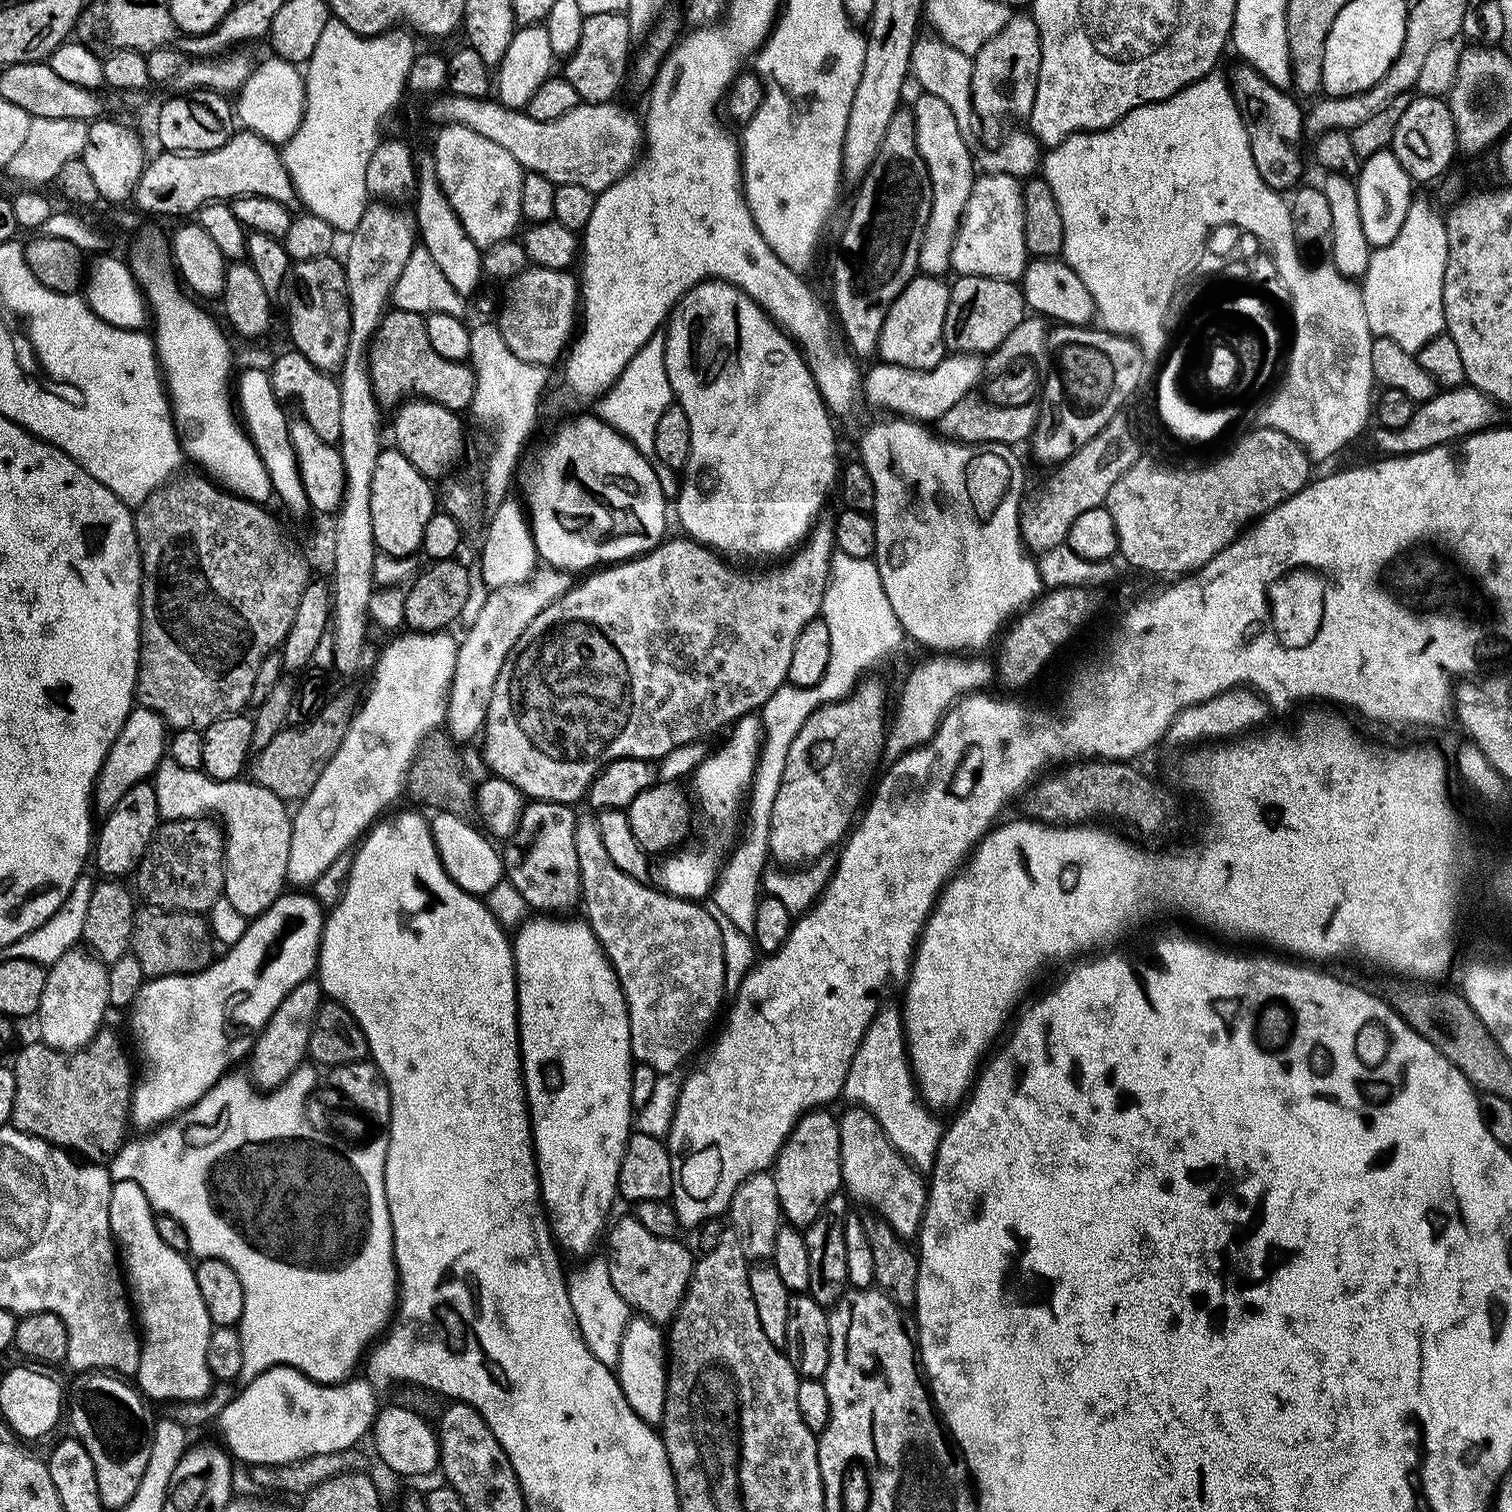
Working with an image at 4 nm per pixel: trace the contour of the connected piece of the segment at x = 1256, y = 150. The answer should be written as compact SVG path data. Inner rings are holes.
M1241 63L1230 75L1230 93L1244 117L1248 131L1250 150L1254 154L1254 166L1262 174L1262 182L1281 194L1295 189L1301 183L1300 175L1304 172L1304 160L1300 157L1300 143L1306 140L1304 134L1305 113L1288 97L1283 88L1271 84L1258 70L1246 63Z

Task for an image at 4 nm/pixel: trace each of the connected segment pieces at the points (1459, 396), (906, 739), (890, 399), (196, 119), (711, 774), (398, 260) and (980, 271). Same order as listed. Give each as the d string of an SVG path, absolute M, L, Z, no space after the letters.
M1461 386L1459 388L1440 390L1437 391L1434 398L1430 398L1427 402L1417 407L1416 413L1412 415L1410 422L1406 422L1406 426L1395 430L1380 428L1377 431L1376 444L1384 451L1381 453L1395 454L1396 456L1411 456L1413 452L1425 452L1431 448L1448 446L1453 443L1451 440L1460 442L1477 432L1485 431L1490 424L1490 421L1488 421L1488 407L1490 407L1488 395L1478 391L1477 388Z
M936 654L933 660L928 660L925 664L920 664L908 676L908 681L904 684L904 694L900 698L900 709L896 712L896 717L891 717L890 727L886 732L886 748L892 754L903 754L913 748L928 743L932 735L936 733L936 727L940 724L948 709L961 699L969 691L968 688L968 668L963 664L963 659L953 658L948 654Z
M948 354L938 363L921 370L916 366L905 366L891 362L876 362L869 372L862 376L862 386L866 396L878 404L893 404L901 408L901 413L912 418L933 416L939 418L950 406L954 406L973 391L972 388L985 375L986 368L981 357L976 354Z
M192 90L187 94L176 94L160 108L156 116L156 136L160 139L160 148L166 152L195 154L213 152L227 144L234 135L234 108L227 104L219 92Z
M749 714L746 716L740 717L739 720L735 721L734 727L731 729L732 732L732 737L729 738L728 741L725 742L724 748L720 748L717 750L716 753L713 754L713 756L704 756L703 759L701 759L700 764L697 765L695 771L694 771L694 778L696 778L696 796L695 799L698 801L700 799L700 804L702 807L704 807L704 812L708 816L712 816L712 820L714 823L718 824L732 824L736 820L736 815L739 814L740 812L740 799L742 801L745 799L746 793L749 791L750 785L753 783L753 776L756 773L756 765L757 765L757 760L760 756L760 749L762 745L762 720L759 715L756 714Z
M372 202L369 203L368 209L364 211L362 222L351 233L348 244L348 257L343 257L342 263L344 273L348 279L348 301L350 302L350 342L348 343L348 353L344 359L344 367L339 373L340 381L340 405L342 406L342 426L340 427L340 435L342 443L339 445L341 456L344 457L345 469L360 468L371 466L376 463L378 455L378 447L372 440L368 440L363 444L362 441L356 440L356 436L352 432L360 432L364 428L364 424L360 420L372 420L376 416L376 400L374 395L371 374L369 372L369 357L366 353L369 351L374 337L377 335L381 321L385 313L389 311L392 291L398 282L398 276L402 274L402 270L406 267L406 258L410 258L412 249L417 247L418 233L416 230L415 219L411 215L408 216L404 212L399 212L399 207L393 206L388 202Z
M1001 172L977 175L972 182L960 229L956 232L951 271L961 276L997 276L999 280L1016 282L1023 277L1029 259L1028 250L1024 246L1024 190L1021 181Z

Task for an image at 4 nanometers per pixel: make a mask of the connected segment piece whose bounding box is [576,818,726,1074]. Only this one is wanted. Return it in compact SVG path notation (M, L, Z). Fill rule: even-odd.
M577 819L576 845L583 915L608 955L620 983L628 1007L633 1061L650 1066L657 1074L672 1072L699 1046L724 1000L726 969L722 934L718 934L718 926L714 918L710 918L707 907L679 896L670 896L655 887L647 888L649 885L645 881L622 874L622 870L610 862L610 854L602 844L599 819Z

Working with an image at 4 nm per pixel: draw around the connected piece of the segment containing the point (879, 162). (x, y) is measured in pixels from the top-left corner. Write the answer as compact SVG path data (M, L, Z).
M900 107L890 118L886 138L882 138L882 146L858 188L860 193L840 240L844 260L838 261L832 272L832 300L836 303L835 317L837 314L840 318L839 331L847 347L860 357L877 351L888 311L913 283L912 275L917 275L922 238L932 209L932 183L918 150L911 107Z

